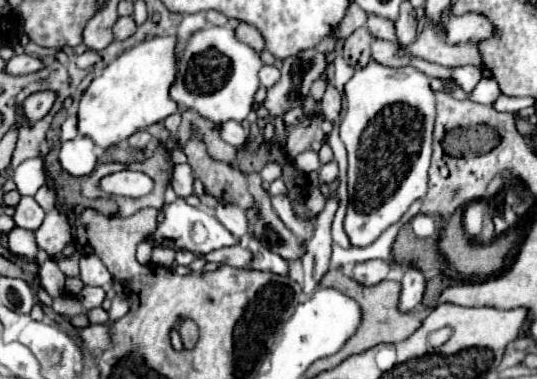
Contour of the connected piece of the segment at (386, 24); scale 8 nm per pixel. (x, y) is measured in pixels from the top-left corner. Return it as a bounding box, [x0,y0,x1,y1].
[377,18,397,44]

